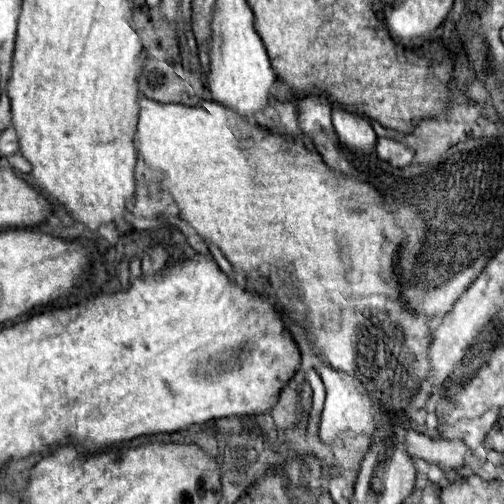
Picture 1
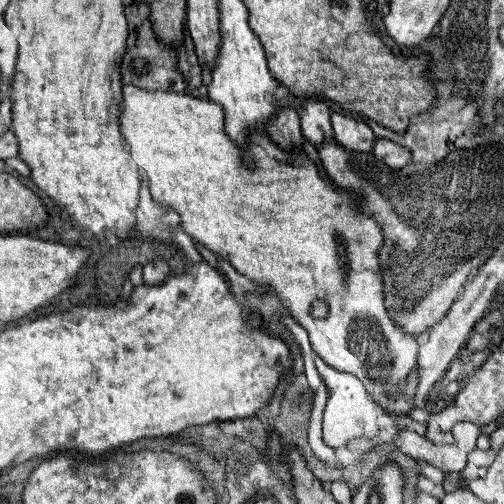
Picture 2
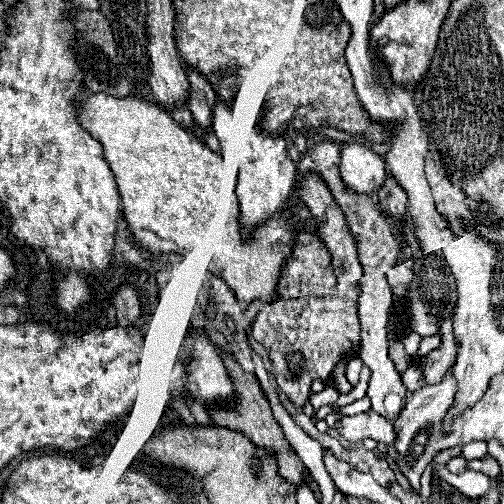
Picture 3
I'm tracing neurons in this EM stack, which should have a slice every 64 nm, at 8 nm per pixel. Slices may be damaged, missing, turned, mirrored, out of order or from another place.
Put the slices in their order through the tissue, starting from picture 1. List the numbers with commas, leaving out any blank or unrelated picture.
1, 2, 3

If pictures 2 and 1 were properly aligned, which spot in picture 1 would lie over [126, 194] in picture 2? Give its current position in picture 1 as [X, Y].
[123, 193]

